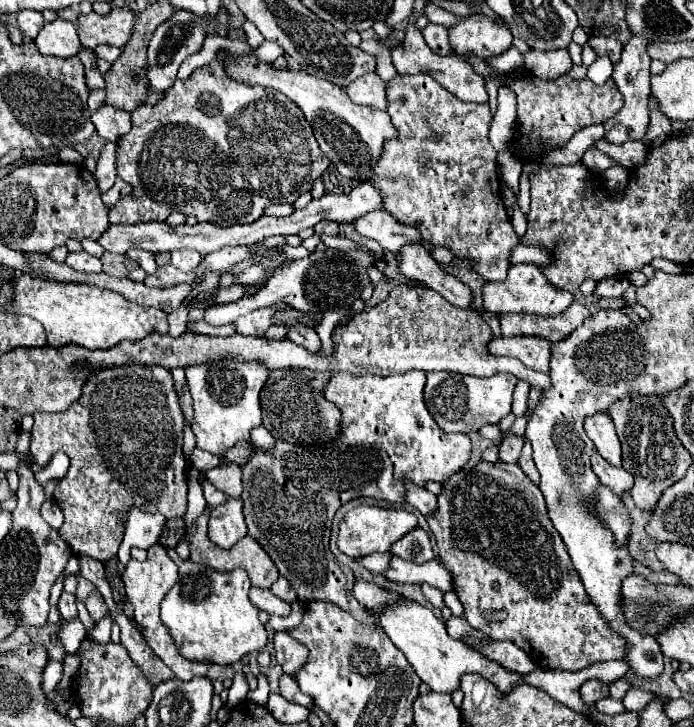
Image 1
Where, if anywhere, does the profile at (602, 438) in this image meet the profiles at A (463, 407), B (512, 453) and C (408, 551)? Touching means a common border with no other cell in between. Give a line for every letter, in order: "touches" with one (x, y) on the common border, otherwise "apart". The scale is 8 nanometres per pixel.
A: apart
B: apart
C: apart

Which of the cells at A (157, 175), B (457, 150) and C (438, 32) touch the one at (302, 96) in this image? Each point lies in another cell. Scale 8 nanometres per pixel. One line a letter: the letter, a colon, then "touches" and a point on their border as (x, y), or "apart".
A: touches (285, 96)
B: touches (386, 141)
C: apart

